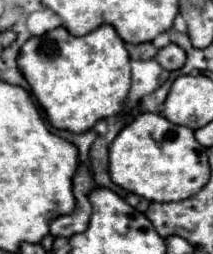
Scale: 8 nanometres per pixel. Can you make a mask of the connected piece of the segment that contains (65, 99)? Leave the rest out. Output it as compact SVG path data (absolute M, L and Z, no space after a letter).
M109 24L85 36L73 36L65 28L49 30L43 36L31 36L19 50L17 66L45 110L49 124L77 134L91 130L101 118L115 116L131 86L129 52Z

